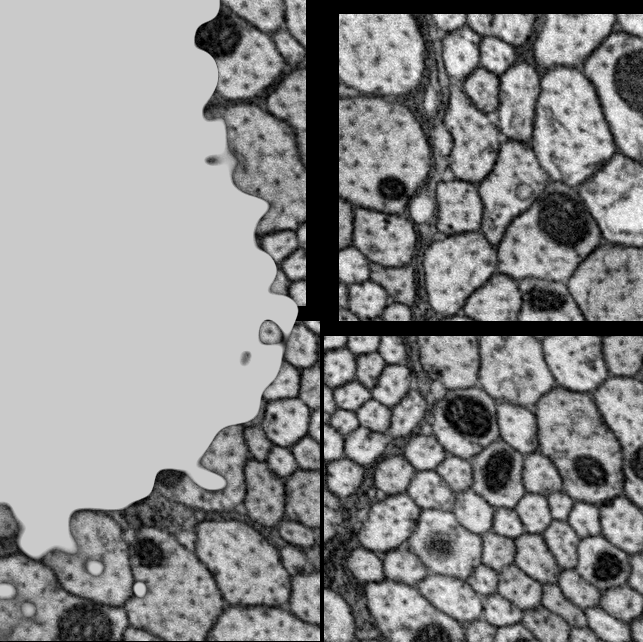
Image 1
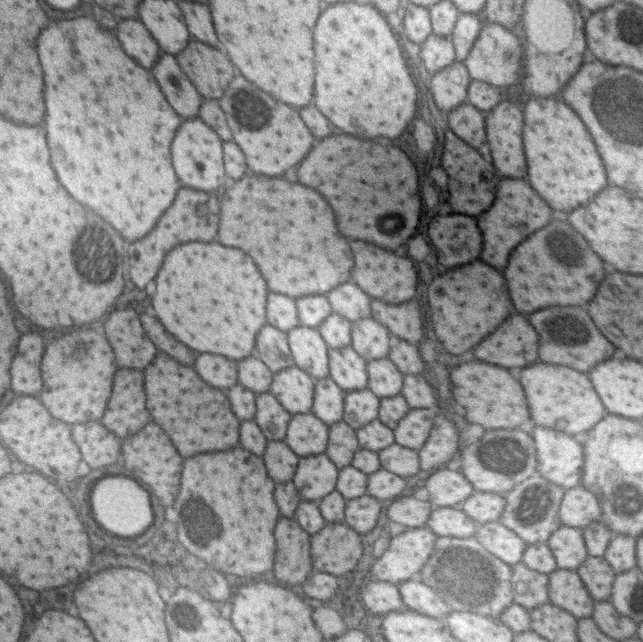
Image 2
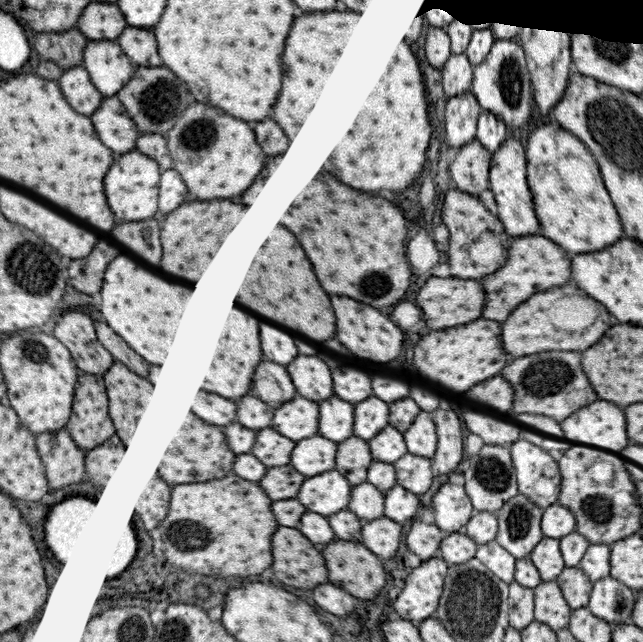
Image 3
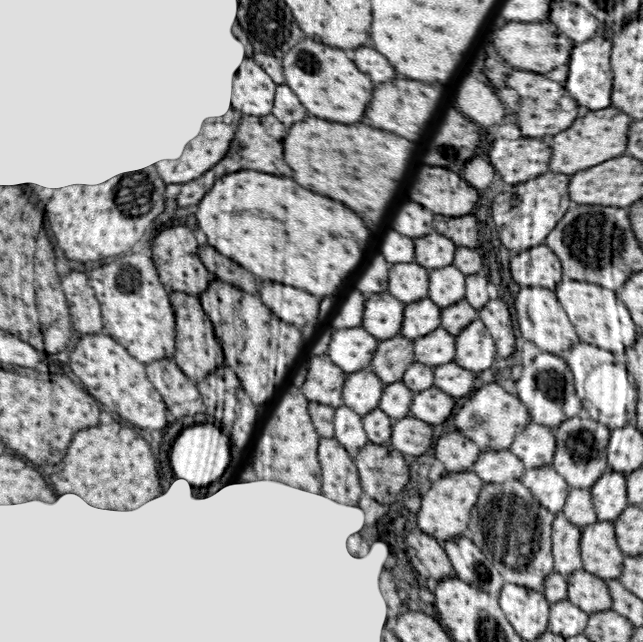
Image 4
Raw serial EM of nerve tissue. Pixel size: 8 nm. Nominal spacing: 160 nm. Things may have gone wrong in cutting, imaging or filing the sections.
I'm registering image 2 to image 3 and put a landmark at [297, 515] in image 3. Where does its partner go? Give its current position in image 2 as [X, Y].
[296, 501]

